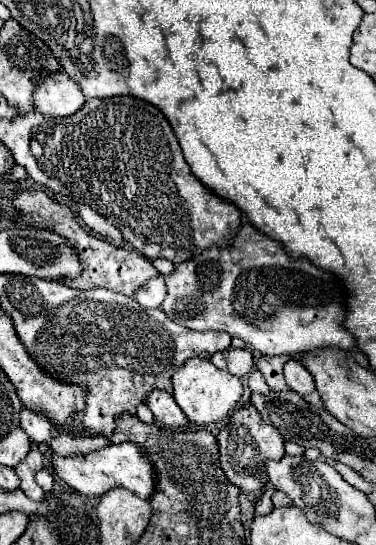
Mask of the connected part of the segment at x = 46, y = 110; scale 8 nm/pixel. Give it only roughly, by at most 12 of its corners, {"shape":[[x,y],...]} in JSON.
{"shape":[[64,72],[36,86],[34,108],[44,116],[72,116],[84,104]]}

